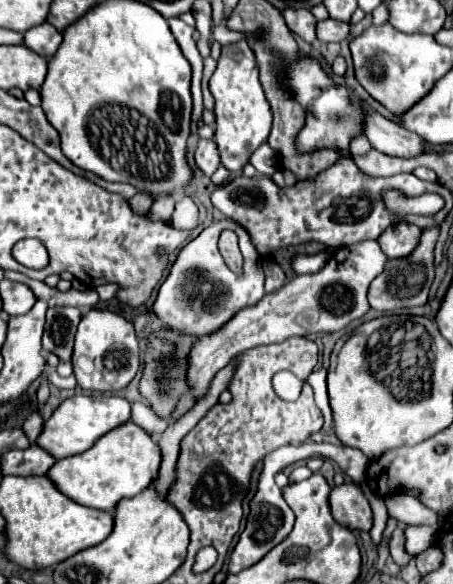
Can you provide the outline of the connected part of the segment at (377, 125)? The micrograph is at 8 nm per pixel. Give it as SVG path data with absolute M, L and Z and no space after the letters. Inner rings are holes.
M369 110L367 114L365 136L369 138L375 150L389 156L413 158L425 152L425 140L419 134L405 130L403 126L399 126L393 120L387 120L375 110Z

